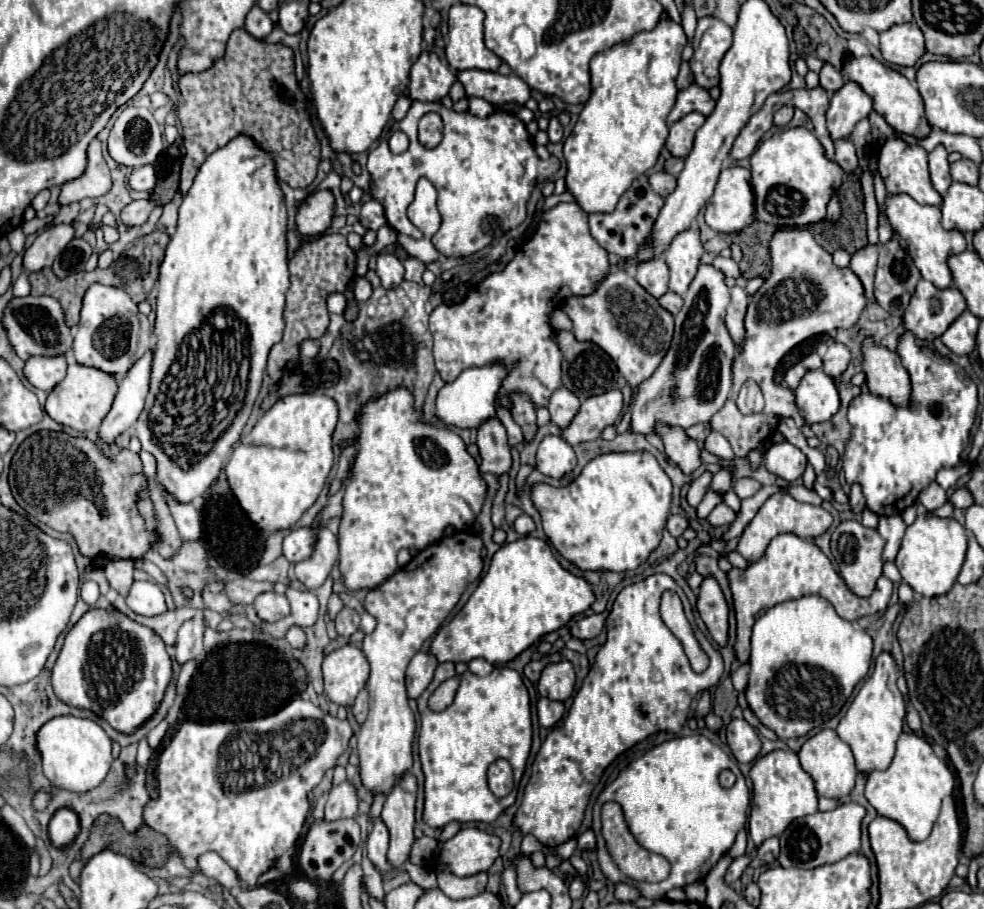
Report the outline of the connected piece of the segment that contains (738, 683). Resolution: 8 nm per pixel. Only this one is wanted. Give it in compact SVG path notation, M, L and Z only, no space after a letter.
M740 664L738 666L738 670L732 674L732 682L734 682L734 688L738 690L738 692L744 692L744 688L746 688L746 682L748 682L748 670L750 670L750 666L746 664Z

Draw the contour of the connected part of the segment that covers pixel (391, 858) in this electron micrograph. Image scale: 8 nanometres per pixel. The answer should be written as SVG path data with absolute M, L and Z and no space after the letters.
M406 774L398 786L386 796L382 820L390 830L388 862L394 868L402 868L410 856L414 844L414 802L416 802L416 778Z

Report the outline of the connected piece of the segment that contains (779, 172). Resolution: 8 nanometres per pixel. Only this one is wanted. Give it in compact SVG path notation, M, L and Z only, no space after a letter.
M788 128L758 144L750 156L756 218L776 228L804 228L822 222L832 188L842 182L844 172L830 162L816 136L806 128Z

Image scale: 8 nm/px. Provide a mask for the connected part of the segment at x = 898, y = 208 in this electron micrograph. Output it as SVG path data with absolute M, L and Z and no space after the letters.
M888 194L886 196L886 214L894 228L896 240L902 244L906 254L914 260L924 280L930 280L936 288L948 288L952 284L950 270L946 266L946 258L950 254L958 254L966 250L966 240L962 232L946 230L940 224L940 208L938 206L922 206L912 200L908 194Z

